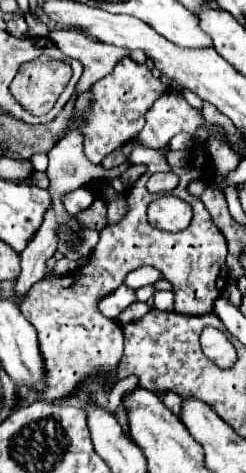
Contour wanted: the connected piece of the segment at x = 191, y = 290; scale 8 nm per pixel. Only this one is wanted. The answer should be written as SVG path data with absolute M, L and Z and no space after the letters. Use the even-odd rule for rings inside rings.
M134 143L130 161L148 165L148 171L128 191L130 213L126 213L126 217L120 223L108 225L100 233L100 241L92 253L92 261L86 267L64 277L38 281L22 303L22 315L38 331L38 341L46 361L46 371L48 371L46 377L50 377L50 385L48 385L48 391L40 395L30 393L28 389L20 389L18 409L26 407L38 397L48 401L66 399L74 395L80 389L80 385L84 385L90 377L100 377L104 379L104 387L108 389L112 387L110 379L116 373L116 367L122 359L124 337L122 337L122 327L100 313L98 301L114 293L124 283L124 271L134 271L142 265L152 265L158 271L162 271L164 279L168 279L174 285L176 313L186 313L186 315L212 313L214 299L224 291L228 283L226 237L214 225L202 201L188 193L190 181L196 179L194 155L186 167L162 167L162 157L158 151L146 149L144 145ZM156 171L172 171L180 177L180 185L174 191L170 191L170 195L180 197L192 205L194 219L188 229L170 233L170 231L154 229L150 227L150 223L146 223L146 205L154 197L158 197L146 189L146 181Z

